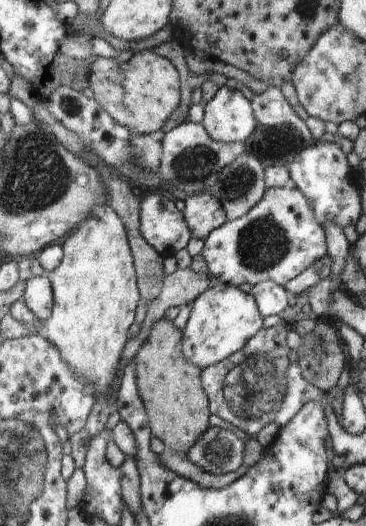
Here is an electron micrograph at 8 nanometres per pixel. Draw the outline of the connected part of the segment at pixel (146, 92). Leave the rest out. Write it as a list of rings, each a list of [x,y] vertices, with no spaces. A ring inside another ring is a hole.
[[[153,50],[135,53],[127,63],[97,57],[88,67],[87,92],[119,125],[137,135],[157,132],[179,105],[179,73],[173,63]]]

